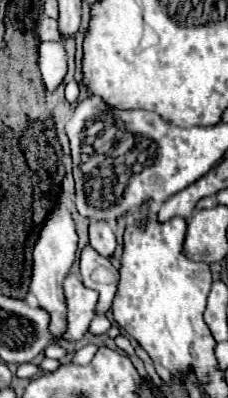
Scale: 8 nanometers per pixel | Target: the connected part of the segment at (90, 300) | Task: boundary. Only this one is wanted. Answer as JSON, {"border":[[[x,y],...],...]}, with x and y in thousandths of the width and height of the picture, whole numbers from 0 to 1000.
{"border":[[[303,688],[285,698],[285,744],[303,789],[294,789],[294,839],[276,854],[346,854],[382,834],[390,809],[417,794],[417,764],[434,739],[364,719],[338,688]]]}

